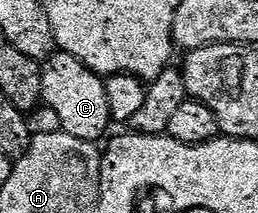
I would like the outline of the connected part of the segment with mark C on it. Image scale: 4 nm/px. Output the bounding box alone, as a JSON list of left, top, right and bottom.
[41,51,112,143]

